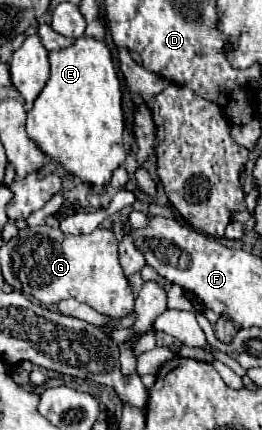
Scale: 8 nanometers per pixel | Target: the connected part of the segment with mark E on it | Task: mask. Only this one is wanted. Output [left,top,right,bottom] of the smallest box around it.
[26,37,126,195]

